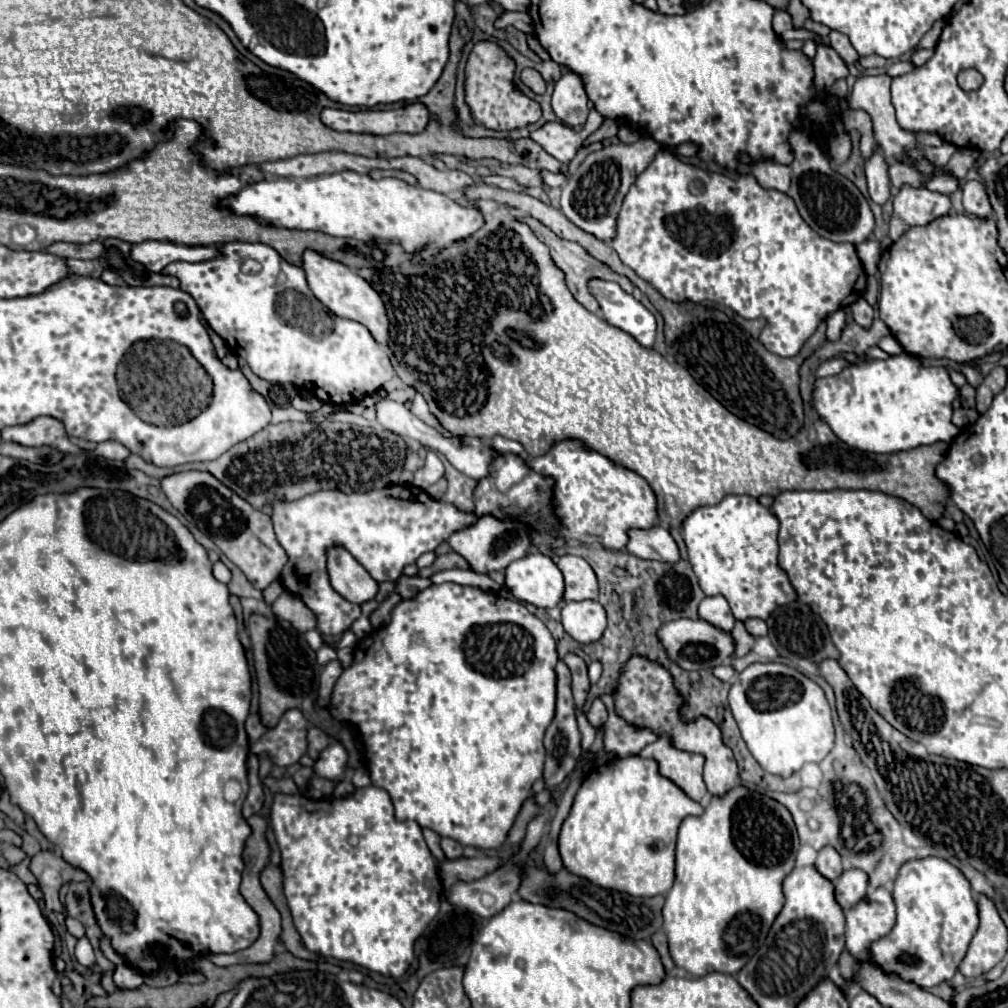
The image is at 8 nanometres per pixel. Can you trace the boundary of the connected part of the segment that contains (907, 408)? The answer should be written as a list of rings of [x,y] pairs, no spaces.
[[[901,353],[887,357],[885,361],[849,365],[835,377],[817,379],[813,403],[821,419],[825,419],[833,433],[849,447],[865,453],[897,453],[921,445],[933,445],[937,441],[949,443],[959,433],[959,429],[951,423],[951,401],[955,399],[955,395],[957,389],[943,367],[923,367],[919,359]]]

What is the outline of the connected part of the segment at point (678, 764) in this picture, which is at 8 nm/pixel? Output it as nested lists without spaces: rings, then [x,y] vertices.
[[[659,737],[655,743],[647,745],[639,757],[643,759],[655,759],[659,765],[659,773],[673,781],[677,787],[685,791],[687,797],[701,803],[701,799],[707,793],[707,787],[703,783],[703,757],[685,753],[675,749],[665,737]]]

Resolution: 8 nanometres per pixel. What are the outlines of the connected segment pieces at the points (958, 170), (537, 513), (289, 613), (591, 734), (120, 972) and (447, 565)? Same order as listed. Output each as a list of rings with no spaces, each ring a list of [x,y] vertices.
[[[959,149],[953,157],[951,157],[951,161],[949,161],[949,165],[945,167],[945,171],[949,171],[949,173],[953,173],[955,177],[959,177],[959,179],[965,179],[965,175],[967,175],[967,171],[977,163],[981,159],[981,151],[971,151],[971,149]]]
[[[499,455],[491,463],[491,475],[481,479],[475,487],[475,513],[481,515],[495,515],[499,519],[515,517],[519,521],[525,521],[533,529],[533,541],[535,547],[541,553],[547,553],[553,547],[561,547],[565,541],[559,535],[557,519],[553,515],[551,507],[551,479],[545,479],[537,475],[533,469],[527,467],[525,459],[517,455]]]
[[[283,591],[279,599],[273,603],[273,613],[279,619],[291,621],[295,629],[301,633],[317,627],[317,615],[299,597],[293,597],[293,593],[289,591]]]
[[[577,709],[577,723],[579,723],[579,731],[581,731],[581,745],[583,745],[583,749],[587,751],[587,749],[593,745],[593,741],[595,741],[597,729],[587,721],[585,713],[579,711],[579,709]]]
[[[117,965],[113,973],[113,981],[120,989],[137,989],[137,985],[143,983],[143,975],[139,969],[133,969],[129,965]]]
[[[445,553],[445,555],[437,555],[437,557],[435,557],[435,561],[433,561],[433,565],[419,569],[419,575],[421,575],[421,577],[431,577],[433,573],[443,571],[443,569],[451,569],[451,567],[469,569],[469,567],[467,567],[467,563],[465,563],[457,553]]]

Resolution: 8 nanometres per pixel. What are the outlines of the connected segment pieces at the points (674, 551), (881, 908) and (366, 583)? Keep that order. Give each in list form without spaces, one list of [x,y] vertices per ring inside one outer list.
[[[661,525],[647,531],[639,531],[639,529],[629,531],[627,551],[641,559],[657,559],[665,563],[677,563],[681,559],[675,539]]]
[[[885,887],[869,889],[867,897],[847,911],[847,951],[855,957],[869,953],[871,943],[889,935],[895,925],[895,903]]]
[[[333,545],[327,555],[329,581],[333,589],[351,603],[361,605],[377,593],[377,581],[365,571],[365,567],[341,545]]]

